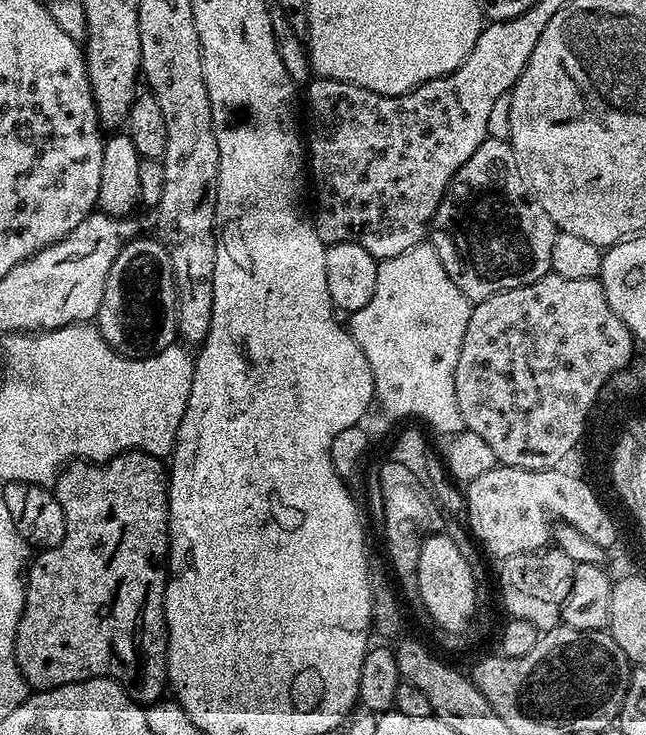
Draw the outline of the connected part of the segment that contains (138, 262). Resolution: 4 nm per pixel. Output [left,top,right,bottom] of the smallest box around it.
[95,239,177,360]

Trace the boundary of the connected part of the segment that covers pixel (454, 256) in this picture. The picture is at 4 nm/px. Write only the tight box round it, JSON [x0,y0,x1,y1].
[430,138,557,302]

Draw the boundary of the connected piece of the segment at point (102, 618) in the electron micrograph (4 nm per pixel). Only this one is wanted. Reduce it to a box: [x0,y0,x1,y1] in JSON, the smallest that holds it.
[16,452,168,704]

